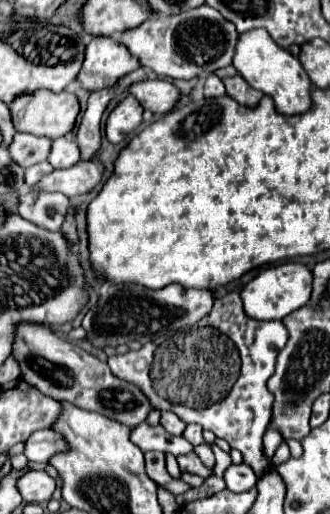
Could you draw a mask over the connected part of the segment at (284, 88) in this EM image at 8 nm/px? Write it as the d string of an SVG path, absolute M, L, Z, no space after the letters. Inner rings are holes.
M253 29L251 33L239 35L233 65L253 89L273 97L279 113L303 113L311 107L311 81L303 65L287 49L275 45L275 41L271 41L271 35L265 29Z

